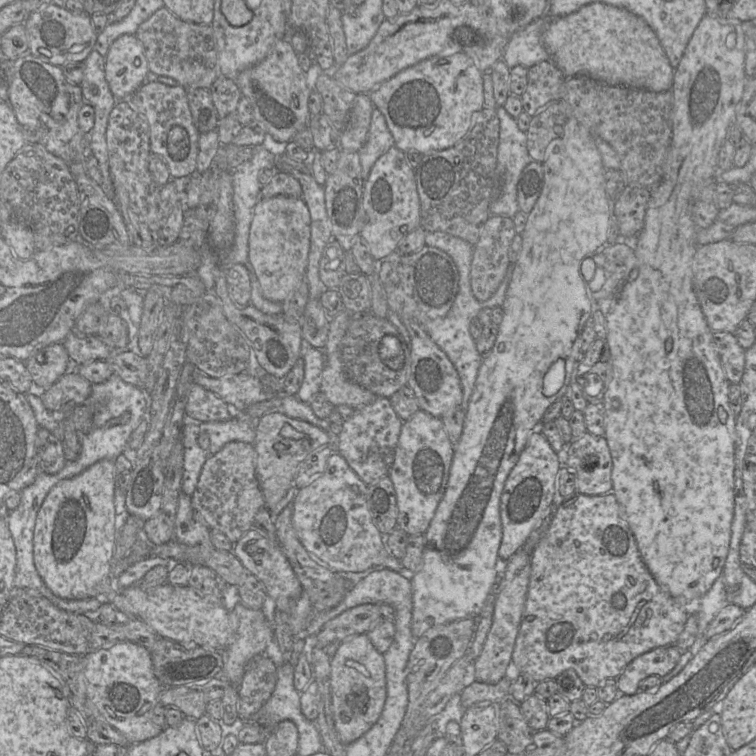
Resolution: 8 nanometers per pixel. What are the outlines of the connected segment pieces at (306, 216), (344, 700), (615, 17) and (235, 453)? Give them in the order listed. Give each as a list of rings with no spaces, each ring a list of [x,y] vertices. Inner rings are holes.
[[[278,195],[257,201],[250,226],[248,260],[264,298],[282,303],[306,278],[310,237],[310,212],[301,197]]]
[[[366,633],[353,635],[340,642],[330,661],[330,690],[332,715],[336,731],[343,744],[350,744],[365,734],[376,723],[386,700],[384,656],[374,647]]]
[[[587,4],[569,15],[551,18],[542,40],[550,60],[567,78],[587,76],[608,85],[653,92],[672,89],[675,70],[657,35],[643,18],[625,8]]]
[[[232,441],[204,463],[191,504],[210,529],[223,533],[233,544],[252,529],[256,513],[266,507],[256,478],[256,451],[253,444]]]

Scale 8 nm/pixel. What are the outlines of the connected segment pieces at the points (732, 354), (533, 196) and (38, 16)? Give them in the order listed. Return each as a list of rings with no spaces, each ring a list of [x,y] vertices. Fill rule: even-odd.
[[[712,331],[712,341],[730,384],[741,381],[745,368],[745,349],[734,334]]]
[[[532,161],[522,171],[518,186],[517,200],[520,211],[528,215],[536,204],[544,185],[542,162]]]
[[[53,3],[31,12],[24,26],[27,33],[29,53],[43,62],[62,67],[71,62],[84,62],[94,50],[98,34],[94,31],[91,16],[73,13]]]

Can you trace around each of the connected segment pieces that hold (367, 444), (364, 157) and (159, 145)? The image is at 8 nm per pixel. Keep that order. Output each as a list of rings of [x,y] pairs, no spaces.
[[[377,396],[370,404],[355,408],[354,413],[344,419],[342,429],[332,446],[345,458],[358,477],[366,485],[370,485],[389,474],[402,423],[389,397]]]
[[[373,108],[365,145],[359,150],[362,177],[365,181],[375,162],[395,145],[394,138],[380,110]]]
[[[161,82],[144,83],[127,100],[132,108],[145,117],[150,129],[151,153],[161,156],[166,162],[172,179],[189,178],[196,171],[199,136],[190,112],[187,90],[182,86],[171,87]]]

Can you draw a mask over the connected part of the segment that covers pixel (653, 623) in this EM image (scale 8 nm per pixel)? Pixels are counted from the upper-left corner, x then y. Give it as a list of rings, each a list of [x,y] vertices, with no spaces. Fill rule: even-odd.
[[[575,492],[563,499],[555,510],[552,521],[531,554],[531,570],[524,611],[515,640],[512,662],[520,673],[530,675],[536,682],[555,679],[561,672],[573,669],[585,686],[597,687],[608,678],[617,678],[637,656],[657,647],[674,645],[688,618],[685,602],[669,595],[653,578],[643,562],[634,534],[621,514],[620,504],[613,492],[603,495],[586,495]]]

